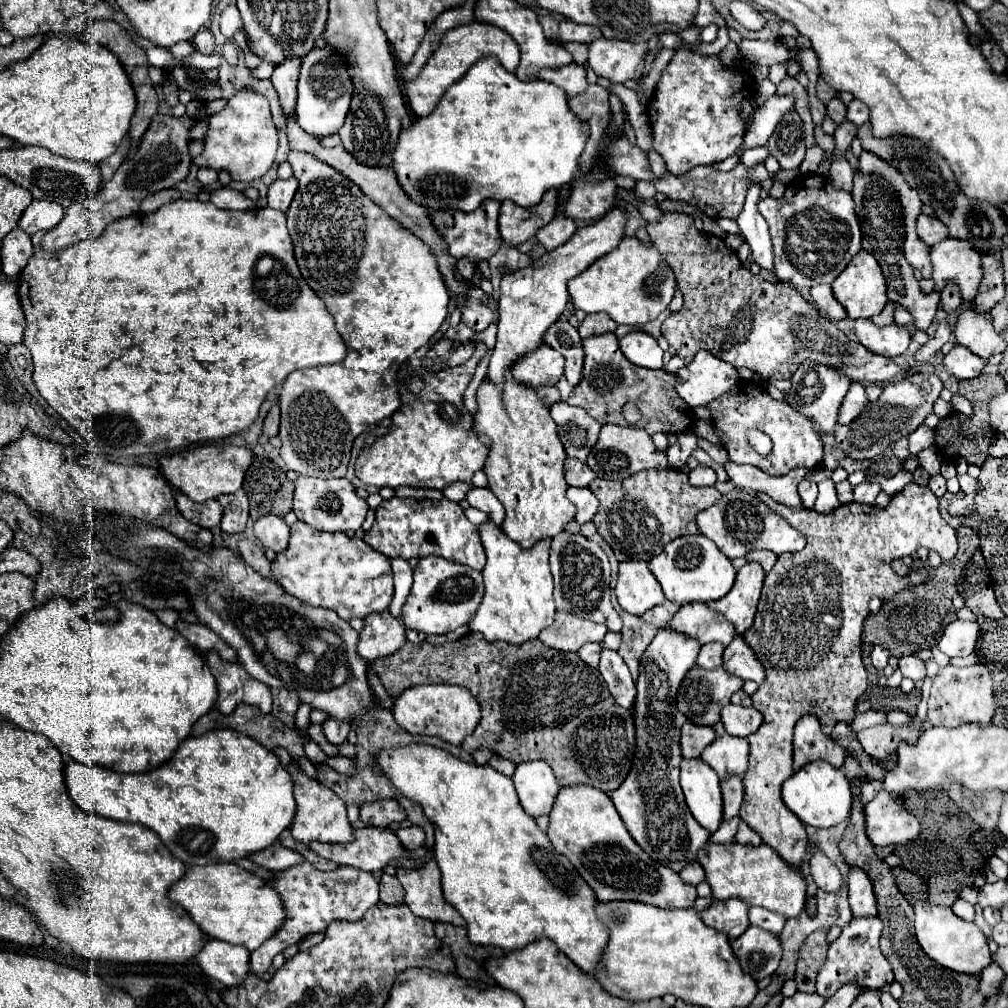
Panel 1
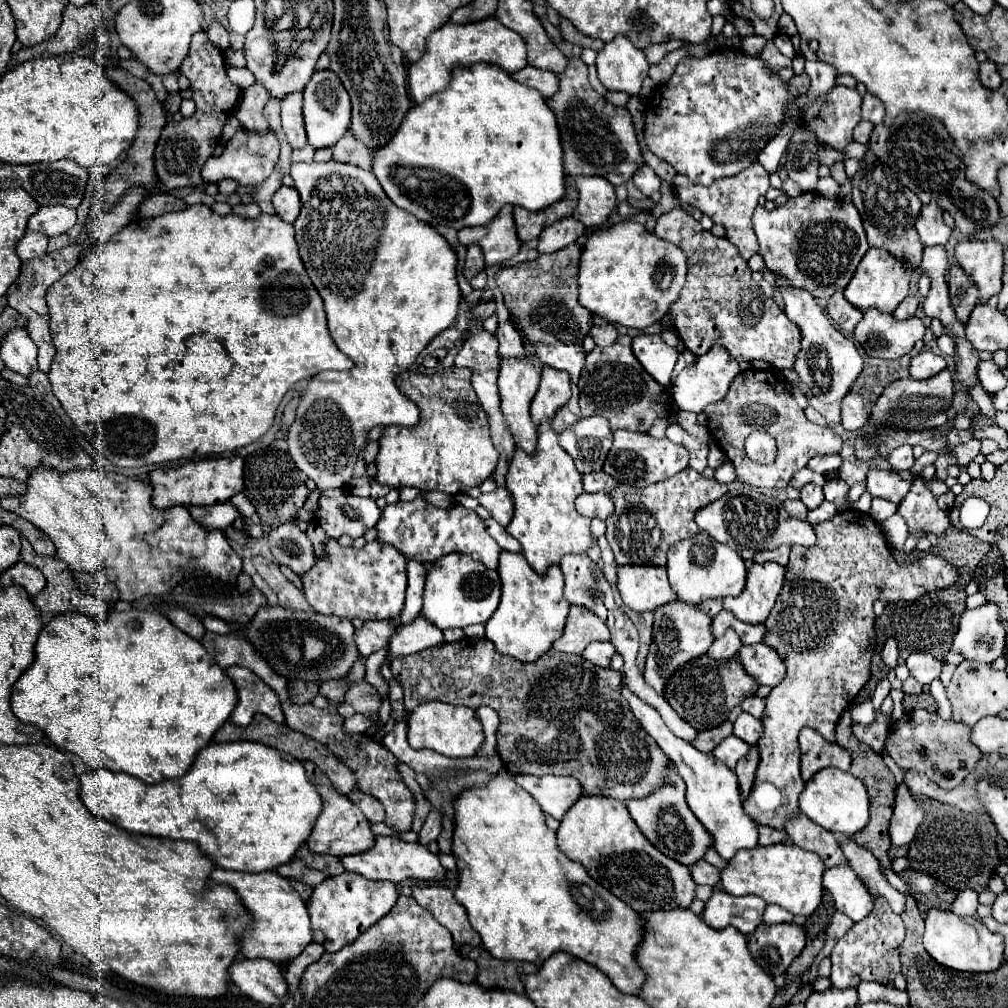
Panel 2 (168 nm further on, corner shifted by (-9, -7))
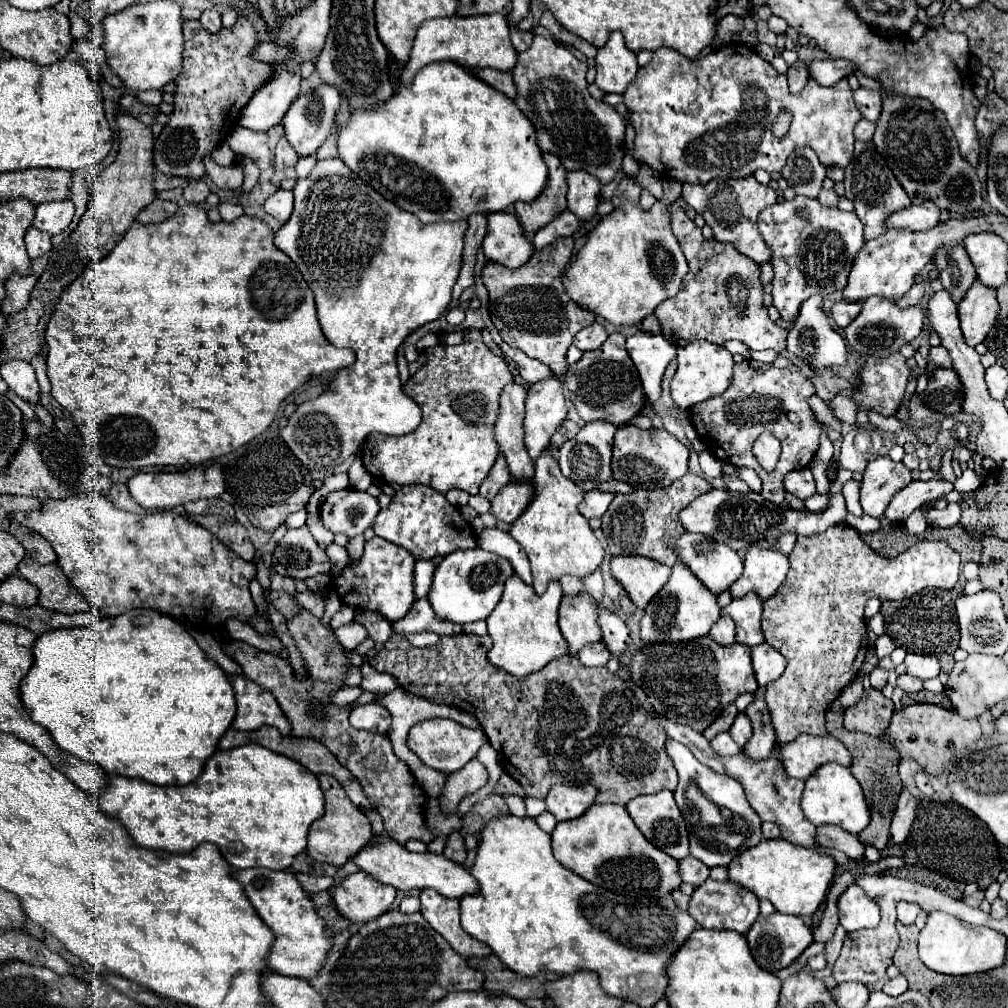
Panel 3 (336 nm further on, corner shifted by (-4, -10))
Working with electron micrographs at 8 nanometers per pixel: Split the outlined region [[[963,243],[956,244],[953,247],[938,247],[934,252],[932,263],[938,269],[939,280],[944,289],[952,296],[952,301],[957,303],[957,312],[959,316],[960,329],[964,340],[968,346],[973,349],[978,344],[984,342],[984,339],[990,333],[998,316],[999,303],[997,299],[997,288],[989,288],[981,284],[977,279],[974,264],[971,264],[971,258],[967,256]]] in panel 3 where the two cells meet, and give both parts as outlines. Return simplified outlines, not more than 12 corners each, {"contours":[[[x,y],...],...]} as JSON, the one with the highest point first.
{"contours":[[[963,243],[938,247],[932,263],[958,303],[977,280]],[[974,280],[957,303],[960,329],[973,349],[999,311],[997,288]]]}

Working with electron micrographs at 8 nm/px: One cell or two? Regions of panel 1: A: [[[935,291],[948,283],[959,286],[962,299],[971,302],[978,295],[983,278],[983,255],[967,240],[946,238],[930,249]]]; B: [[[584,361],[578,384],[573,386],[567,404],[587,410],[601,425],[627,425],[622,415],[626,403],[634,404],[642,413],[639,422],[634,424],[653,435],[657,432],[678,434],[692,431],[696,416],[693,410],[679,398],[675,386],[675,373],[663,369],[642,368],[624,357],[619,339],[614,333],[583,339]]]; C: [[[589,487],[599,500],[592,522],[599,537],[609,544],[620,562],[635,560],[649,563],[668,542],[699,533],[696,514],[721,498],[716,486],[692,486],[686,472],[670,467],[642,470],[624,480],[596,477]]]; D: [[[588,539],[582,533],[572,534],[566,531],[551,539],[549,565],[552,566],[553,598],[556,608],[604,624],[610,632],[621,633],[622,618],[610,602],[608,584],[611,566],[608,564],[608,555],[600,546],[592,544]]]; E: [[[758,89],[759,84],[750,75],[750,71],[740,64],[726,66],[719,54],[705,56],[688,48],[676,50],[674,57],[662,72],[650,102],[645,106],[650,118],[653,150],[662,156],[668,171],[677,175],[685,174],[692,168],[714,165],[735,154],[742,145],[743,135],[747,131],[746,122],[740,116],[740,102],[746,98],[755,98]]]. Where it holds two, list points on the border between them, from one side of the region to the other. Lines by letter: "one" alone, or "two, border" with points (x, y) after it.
A: one
B: one
C: one
D: one
E: one

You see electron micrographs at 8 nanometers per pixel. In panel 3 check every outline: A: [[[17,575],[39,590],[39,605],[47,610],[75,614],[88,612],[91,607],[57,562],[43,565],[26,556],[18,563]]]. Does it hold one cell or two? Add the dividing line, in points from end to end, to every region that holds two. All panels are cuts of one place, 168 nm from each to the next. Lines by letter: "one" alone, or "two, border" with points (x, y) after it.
A: one

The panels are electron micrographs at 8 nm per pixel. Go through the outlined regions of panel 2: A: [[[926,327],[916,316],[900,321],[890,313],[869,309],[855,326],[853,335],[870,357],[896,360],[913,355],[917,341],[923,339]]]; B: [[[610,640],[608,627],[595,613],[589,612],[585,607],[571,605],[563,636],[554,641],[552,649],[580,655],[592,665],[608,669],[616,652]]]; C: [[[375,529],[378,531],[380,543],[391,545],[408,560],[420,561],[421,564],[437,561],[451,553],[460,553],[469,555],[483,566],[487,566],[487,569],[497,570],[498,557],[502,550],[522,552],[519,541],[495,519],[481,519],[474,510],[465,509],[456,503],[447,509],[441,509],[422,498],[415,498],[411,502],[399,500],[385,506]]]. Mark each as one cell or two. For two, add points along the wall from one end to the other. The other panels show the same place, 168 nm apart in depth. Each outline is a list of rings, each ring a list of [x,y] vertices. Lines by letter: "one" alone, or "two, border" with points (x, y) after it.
A: one
B: two, border (609, 642), (592, 641), (582, 651), (582, 655)
C: two, border (484, 520), (485, 530), (502, 549)

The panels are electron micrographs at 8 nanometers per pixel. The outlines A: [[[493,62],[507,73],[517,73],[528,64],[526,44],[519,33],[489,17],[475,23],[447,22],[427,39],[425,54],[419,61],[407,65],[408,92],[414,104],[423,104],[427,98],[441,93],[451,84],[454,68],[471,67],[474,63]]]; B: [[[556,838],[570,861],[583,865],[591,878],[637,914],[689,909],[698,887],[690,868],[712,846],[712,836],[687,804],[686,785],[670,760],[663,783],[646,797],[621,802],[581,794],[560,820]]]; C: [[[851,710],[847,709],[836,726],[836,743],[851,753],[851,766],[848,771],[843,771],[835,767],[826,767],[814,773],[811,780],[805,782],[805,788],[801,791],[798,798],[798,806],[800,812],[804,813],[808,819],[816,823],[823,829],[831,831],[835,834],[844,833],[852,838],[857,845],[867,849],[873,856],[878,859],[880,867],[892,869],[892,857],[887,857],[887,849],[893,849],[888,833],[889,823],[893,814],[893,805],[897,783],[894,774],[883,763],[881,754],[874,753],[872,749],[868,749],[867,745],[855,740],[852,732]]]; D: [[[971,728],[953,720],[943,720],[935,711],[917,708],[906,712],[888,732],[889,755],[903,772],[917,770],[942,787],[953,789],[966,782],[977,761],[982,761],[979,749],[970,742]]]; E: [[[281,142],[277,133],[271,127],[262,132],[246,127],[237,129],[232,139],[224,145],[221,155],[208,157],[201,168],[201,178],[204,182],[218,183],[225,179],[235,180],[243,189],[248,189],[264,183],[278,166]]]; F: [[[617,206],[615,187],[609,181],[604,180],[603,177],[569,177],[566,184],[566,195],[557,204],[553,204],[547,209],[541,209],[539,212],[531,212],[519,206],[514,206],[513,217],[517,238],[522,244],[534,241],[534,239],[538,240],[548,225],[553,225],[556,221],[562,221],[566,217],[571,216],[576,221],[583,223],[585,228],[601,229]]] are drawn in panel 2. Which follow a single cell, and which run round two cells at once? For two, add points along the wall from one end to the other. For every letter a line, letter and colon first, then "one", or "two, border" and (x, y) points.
A: one
B: two, border (624, 802), (624, 806), (640, 832), (654, 846), (667, 856), (690, 867)
C: two, border (849, 772), (862, 783), (869, 801), (867, 821), (852, 837)
D: one
E: one
F: two, border (574, 178), (573, 181), (577, 190), (577, 204), (572, 212), (572, 216)

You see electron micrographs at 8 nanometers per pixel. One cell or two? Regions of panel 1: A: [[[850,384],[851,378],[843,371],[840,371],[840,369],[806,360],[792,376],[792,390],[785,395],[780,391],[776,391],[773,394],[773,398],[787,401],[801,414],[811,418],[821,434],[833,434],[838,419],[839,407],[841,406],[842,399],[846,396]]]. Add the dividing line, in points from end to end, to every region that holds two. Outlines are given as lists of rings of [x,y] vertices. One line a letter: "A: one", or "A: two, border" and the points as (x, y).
A: one

